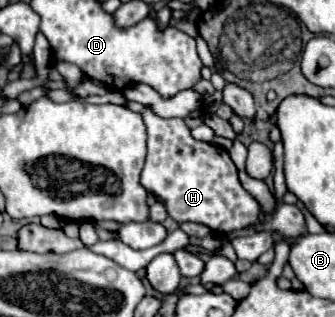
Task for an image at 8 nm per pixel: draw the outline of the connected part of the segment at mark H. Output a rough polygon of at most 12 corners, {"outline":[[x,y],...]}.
{"outline":[[184,119],[148,129],[140,183],[176,223],[216,237],[258,223],[224,149]]}

